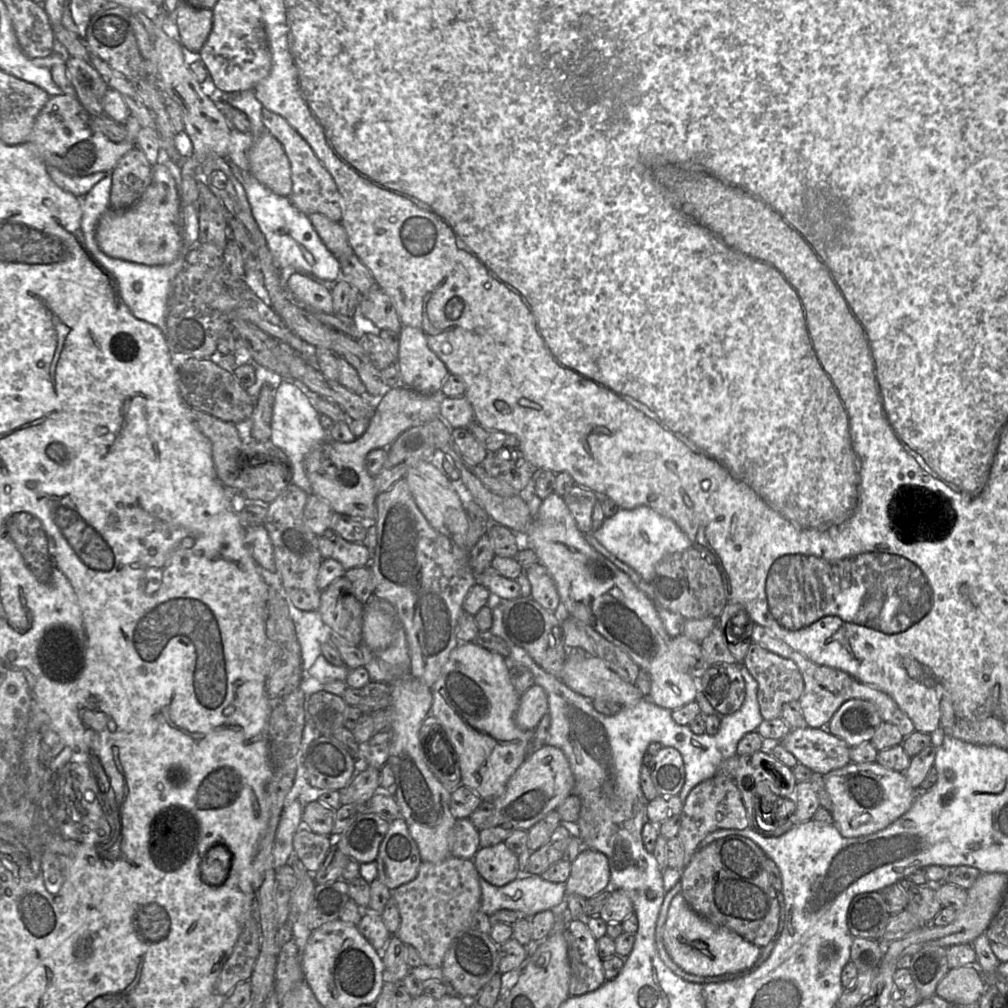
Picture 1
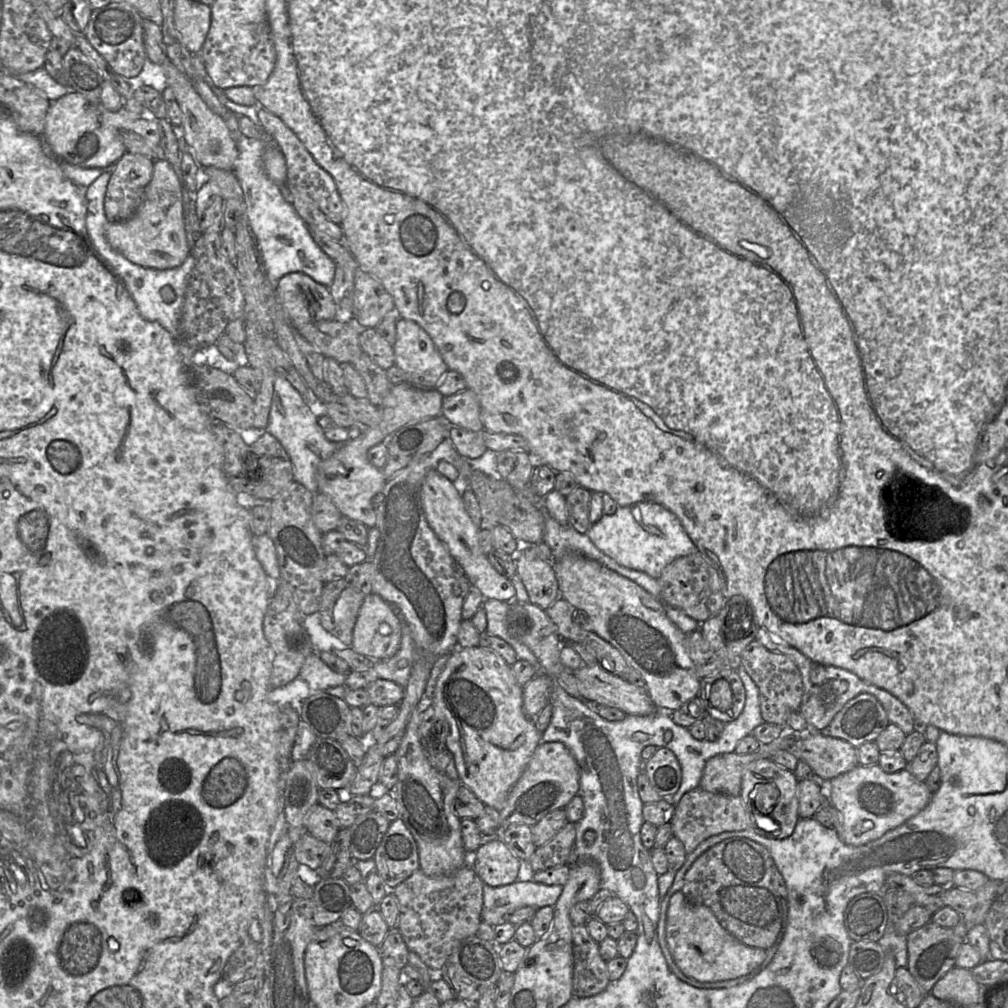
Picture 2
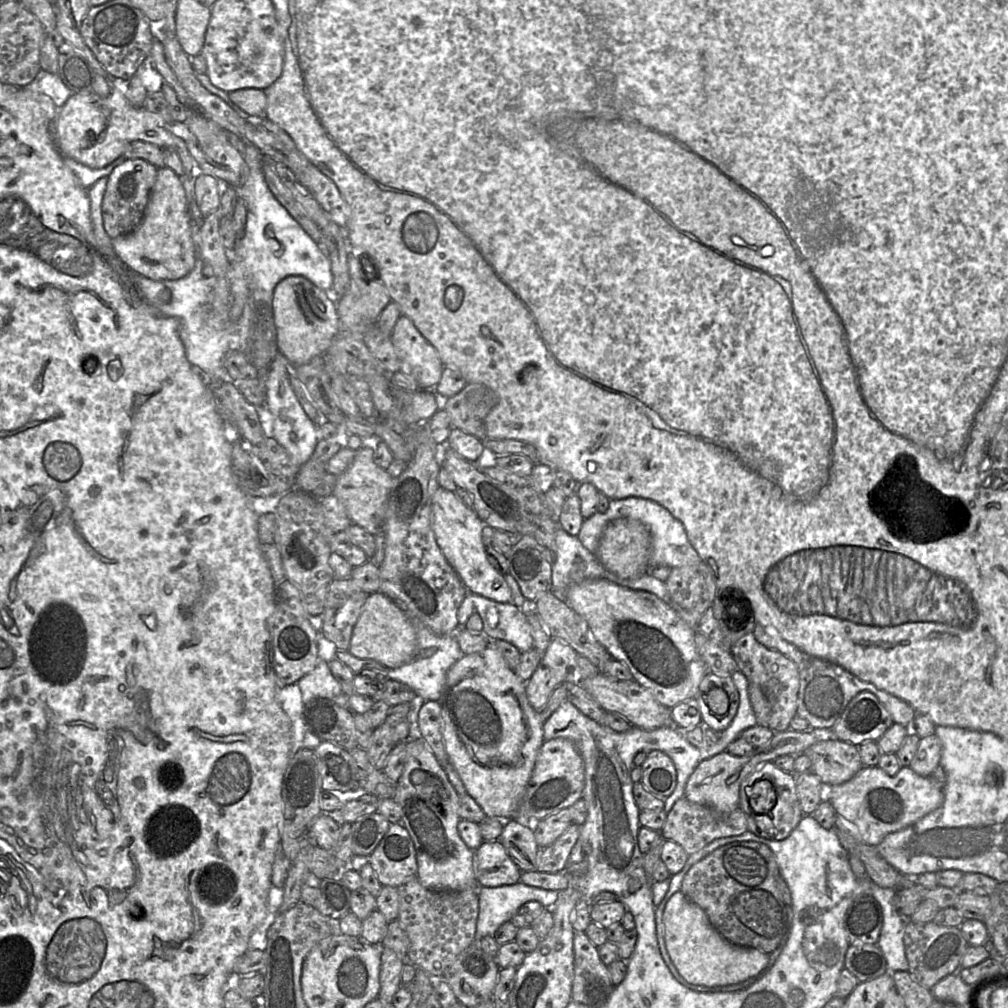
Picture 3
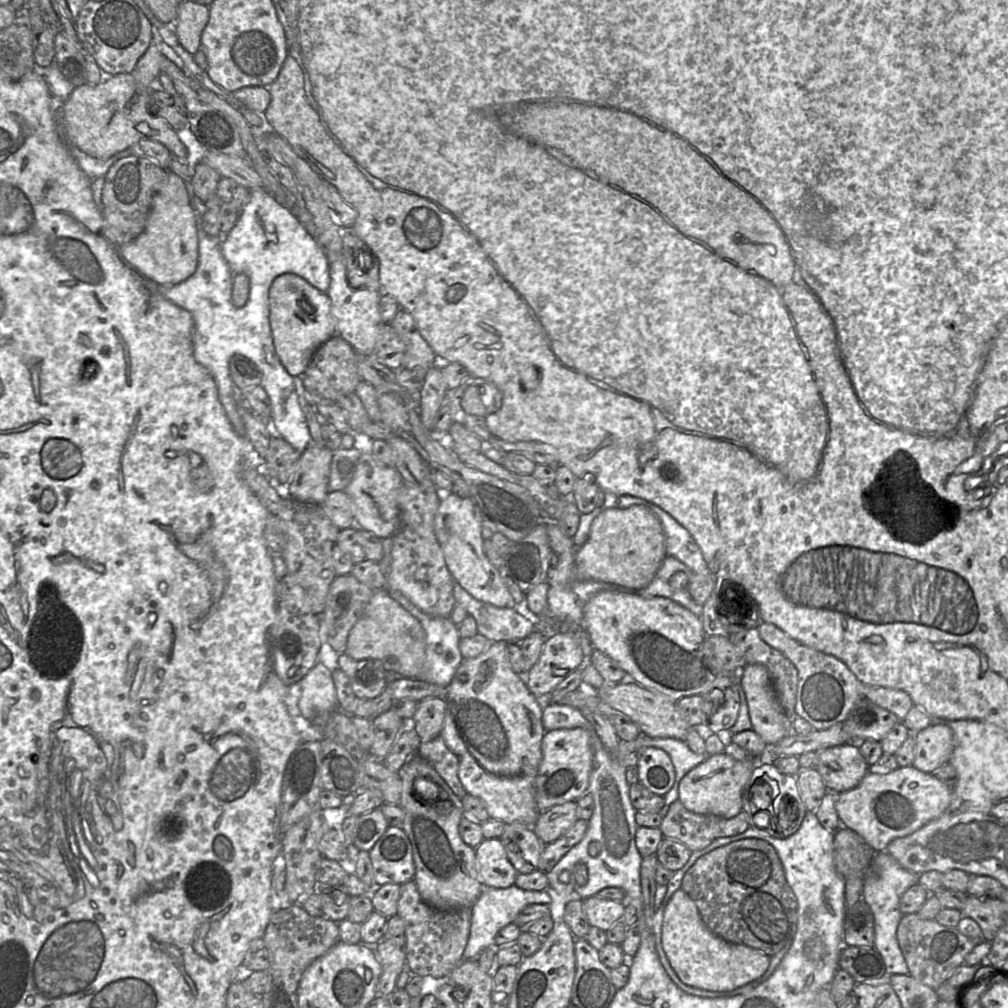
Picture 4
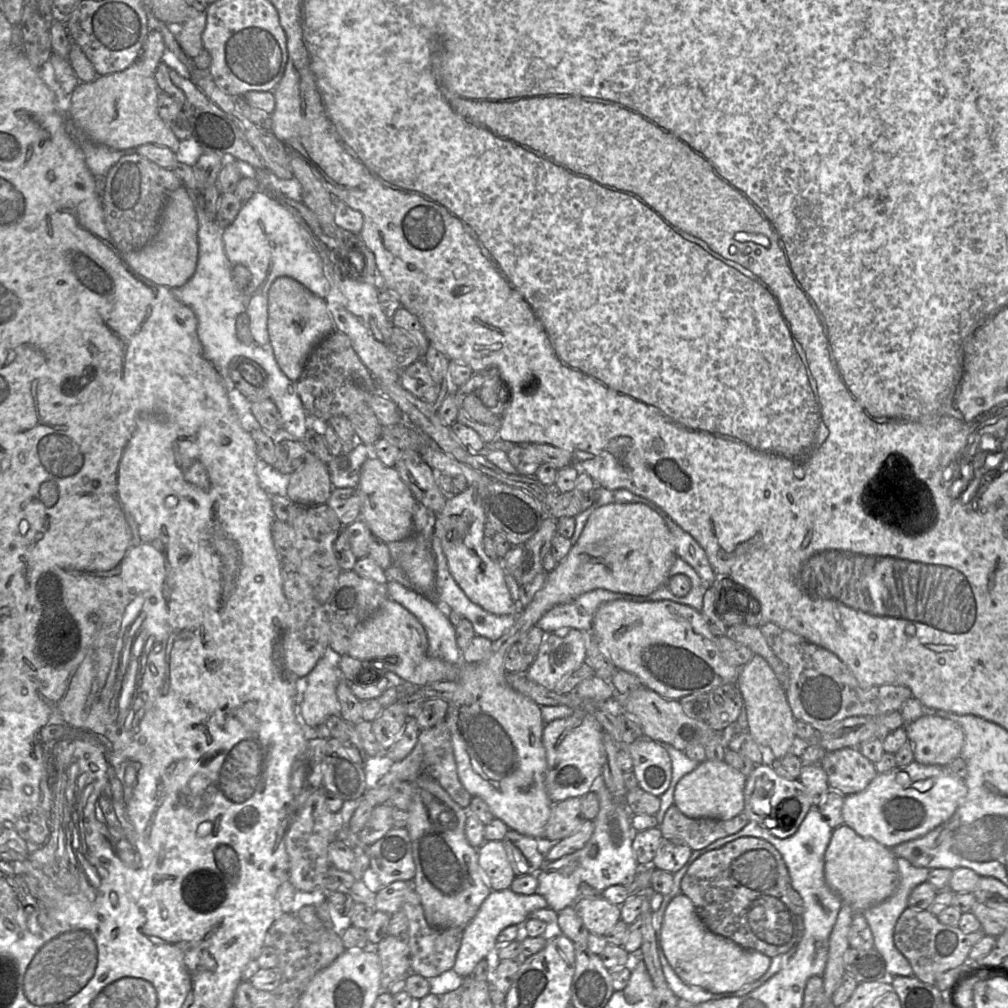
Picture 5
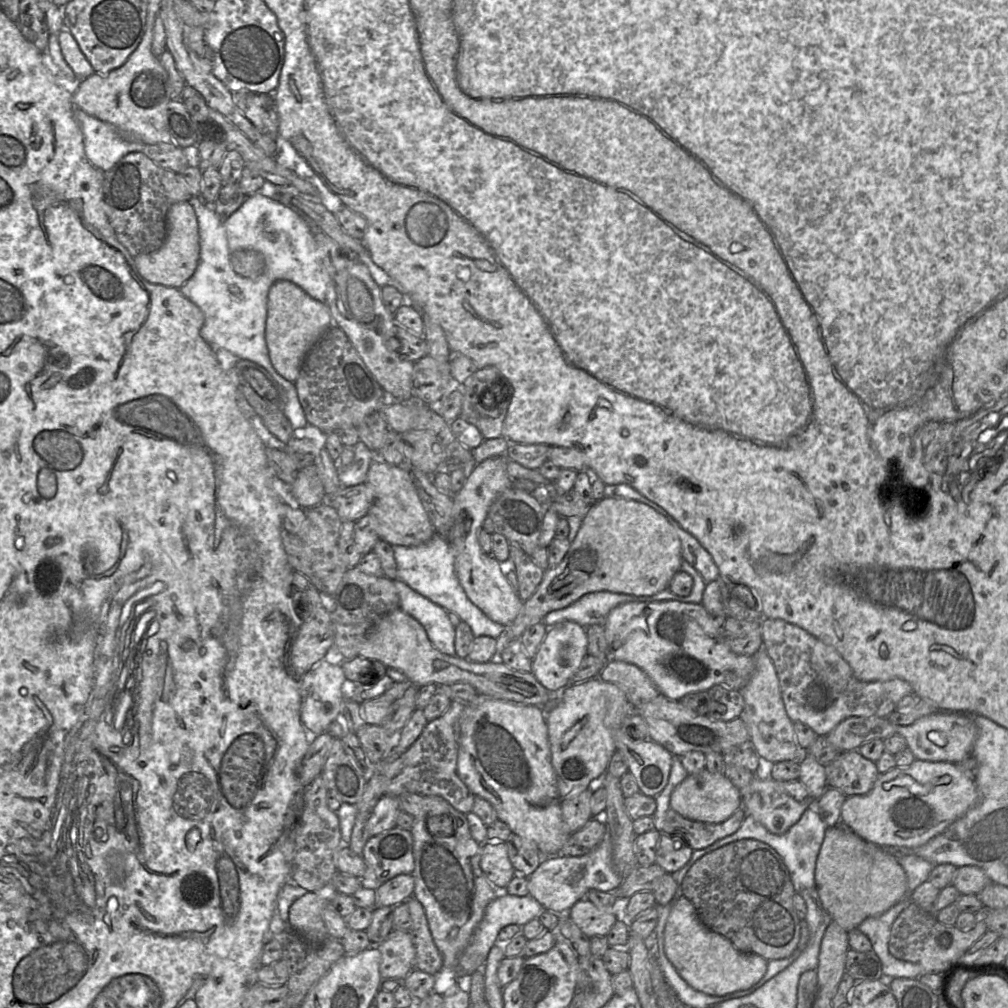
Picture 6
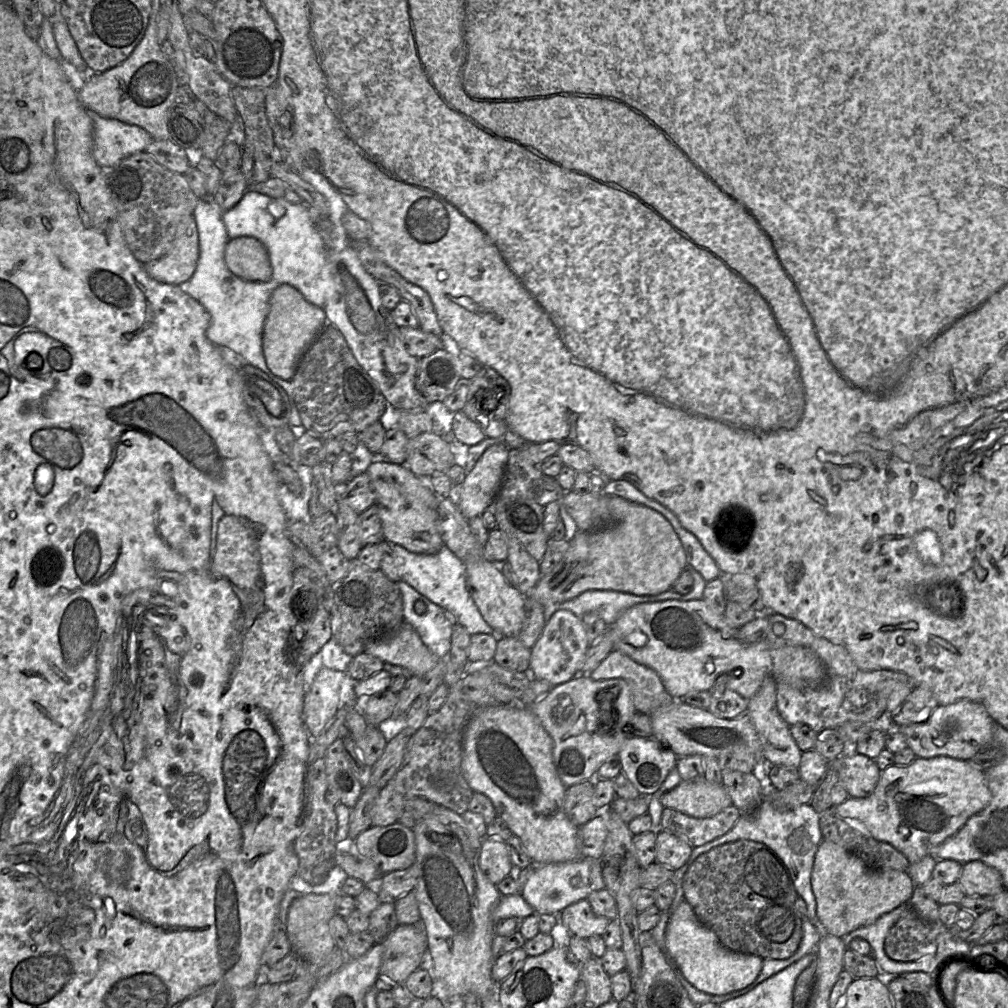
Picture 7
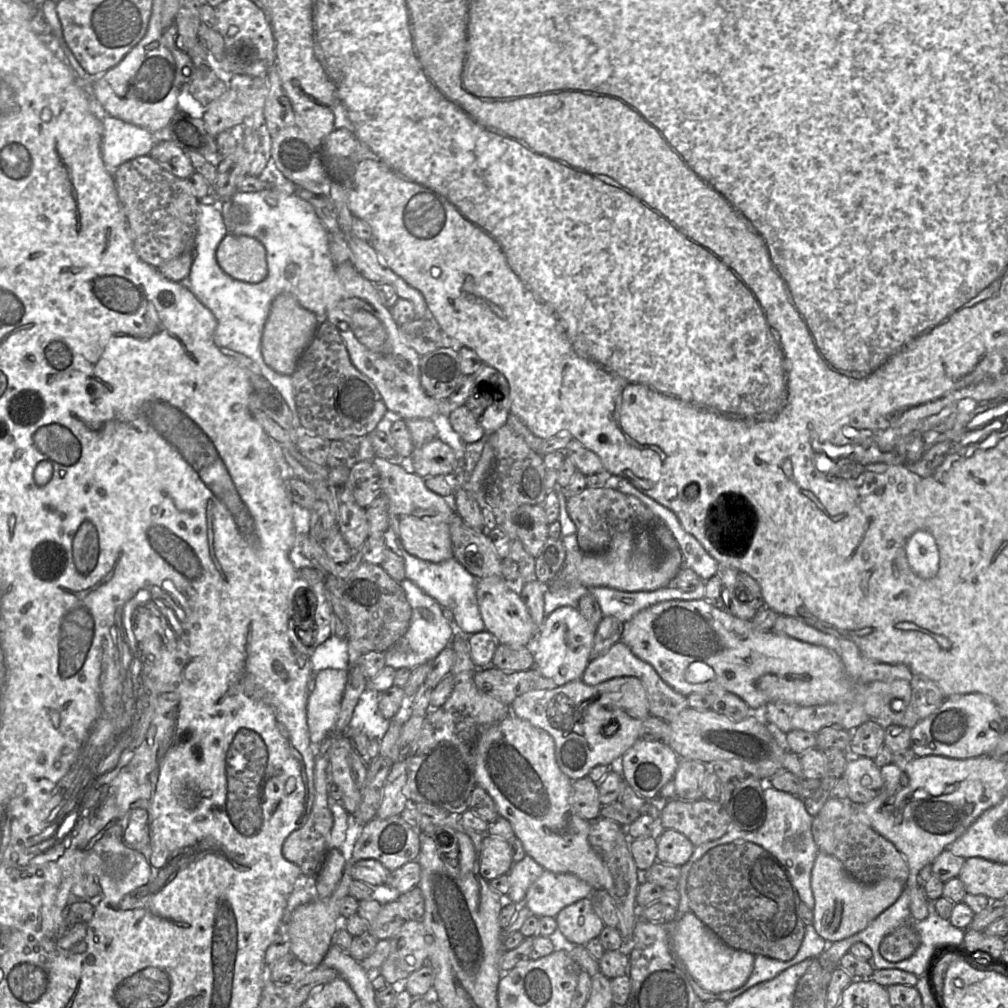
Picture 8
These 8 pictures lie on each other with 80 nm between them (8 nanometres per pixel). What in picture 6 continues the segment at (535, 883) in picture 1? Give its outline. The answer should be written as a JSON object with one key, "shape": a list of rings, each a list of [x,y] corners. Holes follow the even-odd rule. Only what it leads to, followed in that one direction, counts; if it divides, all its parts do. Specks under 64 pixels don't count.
{"shape":[[[500,891],[497,897],[487,906],[470,942],[461,953],[455,968],[457,976],[471,976],[479,967],[483,967],[489,951],[497,943],[497,937],[501,929],[510,924],[523,926],[530,920],[537,919],[544,911],[544,907],[529,894],[515,896],[505,891]]]}

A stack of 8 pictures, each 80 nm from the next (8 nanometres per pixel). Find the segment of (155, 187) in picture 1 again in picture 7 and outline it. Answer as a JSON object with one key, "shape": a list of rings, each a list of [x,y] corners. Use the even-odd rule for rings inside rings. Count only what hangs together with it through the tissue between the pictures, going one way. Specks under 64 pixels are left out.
{"shape":[[[188,215],[180,221],[168,253],[143,266],[151,278],[165,284],[179,286],[192,277],[198,259],[198,231],[194,216]]]}

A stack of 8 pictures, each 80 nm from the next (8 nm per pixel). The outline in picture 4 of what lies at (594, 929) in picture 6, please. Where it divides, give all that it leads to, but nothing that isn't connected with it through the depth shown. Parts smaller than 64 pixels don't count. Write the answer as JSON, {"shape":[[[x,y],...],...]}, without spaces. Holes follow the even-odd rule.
{"shape":[[[591,896],[583,900],[583,911],[590,926],[609,930],[621,921],[625,906],[621,902]]]}

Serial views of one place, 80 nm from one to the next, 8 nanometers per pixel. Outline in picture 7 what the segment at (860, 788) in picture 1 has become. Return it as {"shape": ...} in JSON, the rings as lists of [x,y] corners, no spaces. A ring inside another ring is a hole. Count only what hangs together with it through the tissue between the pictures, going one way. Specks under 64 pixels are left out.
{"shape":[[[948,756],[918,758],[908,766],[893,764],[881,771],[874,792],[865,798],[848,797],[834,809],[834,814],[853,824],[858,824],[869,836],[886,842],[901,852],[910,864],[931,855],[935,848],[952,837],[967,820],[983,810],[991,800],[986,771],[982,771],[969,761]]]}

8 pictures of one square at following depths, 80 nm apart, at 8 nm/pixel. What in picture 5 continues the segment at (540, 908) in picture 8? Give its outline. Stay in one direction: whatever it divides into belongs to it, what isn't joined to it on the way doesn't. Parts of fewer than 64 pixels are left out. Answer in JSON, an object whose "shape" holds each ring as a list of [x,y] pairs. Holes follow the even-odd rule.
{"shape":[[[601,775],[594,779],[590,790],[599,798],[599,812],[592,820],[594,831],[590,840],[574,853],[555,861],[546,861],[536,874],[538,880],[536,893],[543,896],[548,907],[557,913],[568,906],[573,906],[579,898],[586,898],[581,897],[579,888],[581,883],[585,882],[599,891],[604,891],[613,885],[629,885],[641,868],[632,847],[636,831],[632,827],[632,814],[626,806],[625,799],[614,797]],[[593,845],[598,846],[596,857],[589,856]]]}

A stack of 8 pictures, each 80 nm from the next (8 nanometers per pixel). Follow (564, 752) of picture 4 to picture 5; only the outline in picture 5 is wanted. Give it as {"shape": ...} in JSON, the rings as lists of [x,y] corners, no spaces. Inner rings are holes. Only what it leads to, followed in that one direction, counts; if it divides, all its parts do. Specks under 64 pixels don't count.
{"shape":[[[574,711],[569,717],[546,723],[542,742],[547,760],[545,787],[551,802],[583,797],[591,791],[591,785],[602,774],[605,762],[603,729],[597,719],[585,711]]]}

